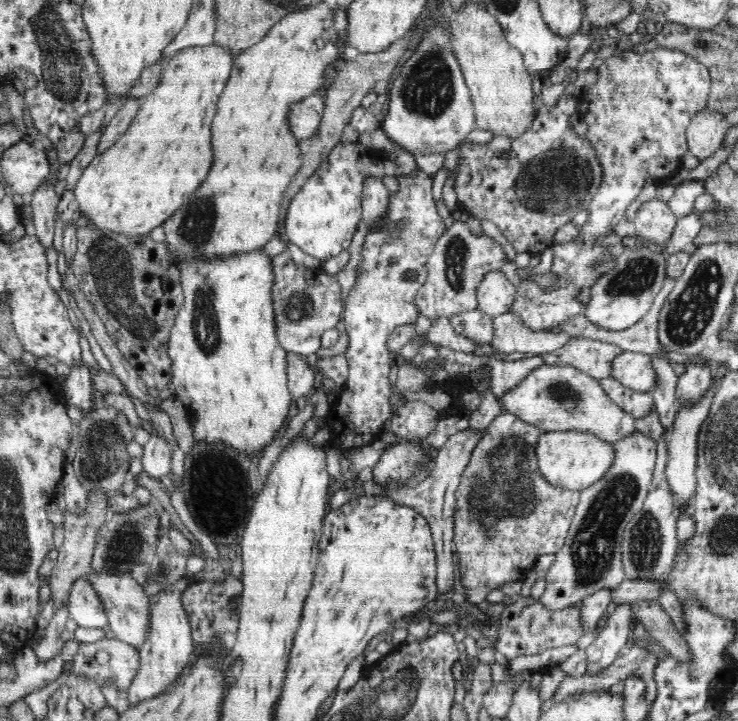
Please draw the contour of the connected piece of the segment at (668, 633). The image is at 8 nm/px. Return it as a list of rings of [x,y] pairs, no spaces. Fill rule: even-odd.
[[[659,599],[651,601],[634,601],[631,603],[633,618],[639,622],[656,639],[670,655],[674,655],[679,662],[689,661],[691,652],[683,640],[683,635],[678,632],[670,615],[662,608]]]

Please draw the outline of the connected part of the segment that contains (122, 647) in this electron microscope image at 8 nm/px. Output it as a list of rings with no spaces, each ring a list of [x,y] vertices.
[[[104,637],[94,643],[80,644],[72,662],[70,678],[74,681],[76,676],[83,676],[97,682],[100,687],[111,684],[116,688],[127,690],[140,667],[139,649],[116,638]]]

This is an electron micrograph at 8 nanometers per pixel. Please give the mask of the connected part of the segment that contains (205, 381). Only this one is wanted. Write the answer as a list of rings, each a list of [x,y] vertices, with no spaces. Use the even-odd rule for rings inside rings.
[[[262,248],[248,254],[224,256],[220,260],[184,260],[180,262],[178,270],[184,303],[175,319],[168,343],[172,392],[188,411],[192,411],[195,442],[222,442],[246,456],[258,456],[274,438],[283,433],[293,400],[286,370],[288,354],[276,337],[271,259]]]

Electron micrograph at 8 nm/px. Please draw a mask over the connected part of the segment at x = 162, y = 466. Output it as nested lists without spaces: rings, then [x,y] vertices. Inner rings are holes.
[[[154,435],[144,444],[143,455],[136,467],[146,472],[148,476],[167,483],[168,472],[171,470],[171,456],[172,451],[169,442]]]

